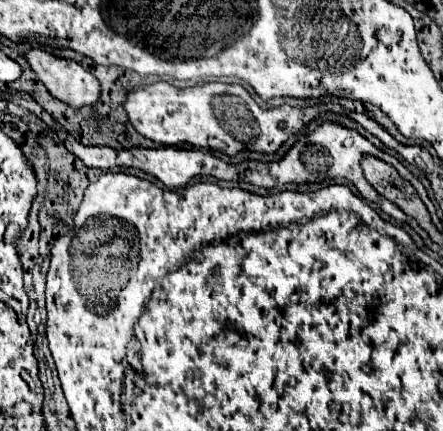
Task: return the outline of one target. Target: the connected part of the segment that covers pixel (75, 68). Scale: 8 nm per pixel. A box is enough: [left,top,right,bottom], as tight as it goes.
[24,50,100,108]

